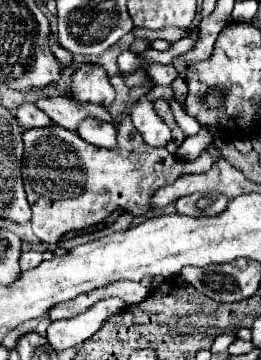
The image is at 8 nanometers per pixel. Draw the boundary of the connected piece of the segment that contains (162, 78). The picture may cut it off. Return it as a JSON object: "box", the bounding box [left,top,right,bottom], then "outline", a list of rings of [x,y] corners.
{"box":[145,64,179,86],"outline":[[[151,64],[151,66],[147,66],[147,68],[145,68],[145,72],[153,78],[153,82],[155,82],[155,84],[161,84],[161,86],[169,86],[169,84],[179,76],[173,64],[169,64],[169,66]]]}

